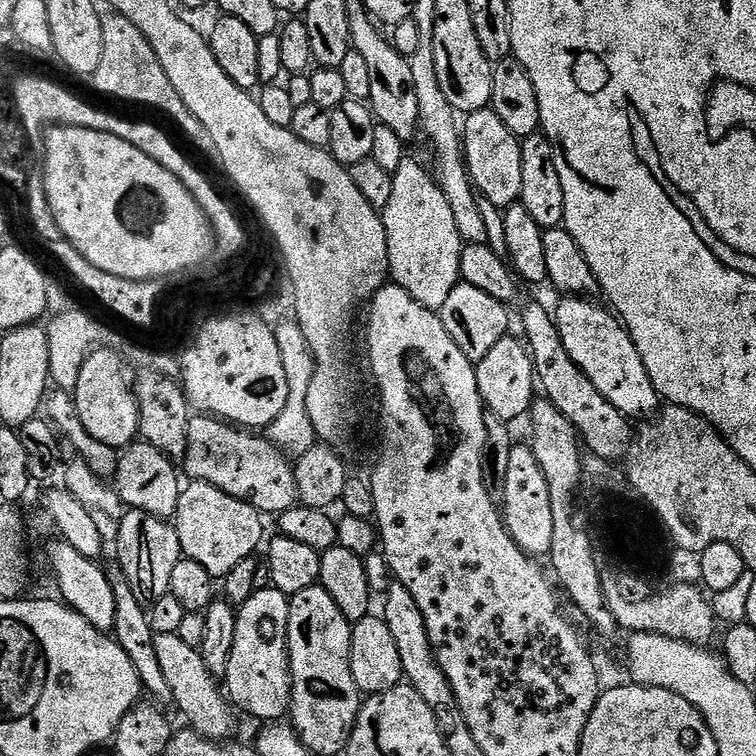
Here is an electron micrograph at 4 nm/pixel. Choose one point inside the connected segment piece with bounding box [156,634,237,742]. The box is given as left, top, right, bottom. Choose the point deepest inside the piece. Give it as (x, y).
(209, 712)

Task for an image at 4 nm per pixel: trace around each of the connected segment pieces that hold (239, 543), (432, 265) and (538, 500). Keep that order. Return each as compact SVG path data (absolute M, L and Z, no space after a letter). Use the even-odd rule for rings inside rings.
M194 480L180 493L174 517L174 527L178 534L181 553L187 559L206 566L206 570L212 577L223 578L230 574L230 570L234 570L234 566L238 566L238 562L253 559L257 555L255 553L256 547L260 543L261 547L266 540L264 520L265 517L254 506L226 494L226 490L218 490L218 486L210 486L210 482Z
M412 156L404 158L392 180L393 197L382 210L387 232L389 275L393 283L407 290L416 302L438 312L462 280L461 250L464 243L454 213L437 179Z
M513 443L510 450L510 466L506 470L506 482L502 497L504 527L514 542L529 558L547 557L554 546L554 506L550 502L550 486L546 486L546 474L538 466L538 458L527 443Z

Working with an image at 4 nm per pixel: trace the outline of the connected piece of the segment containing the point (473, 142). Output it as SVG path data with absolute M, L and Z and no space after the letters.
M491 107L467 113L462 120L462 129L464 161L476 192L488 198L496 208L507 210L522 194L521 137L515 136Z

